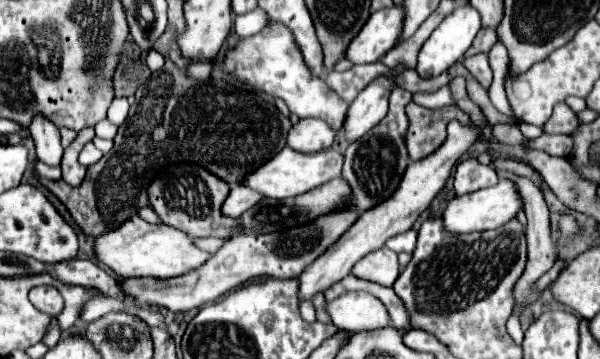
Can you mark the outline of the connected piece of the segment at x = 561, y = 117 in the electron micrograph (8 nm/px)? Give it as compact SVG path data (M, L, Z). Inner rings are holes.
M559 102L553 108L551 118L543 124L543 132L545 134L573 134L579 128L579 120L575 116L575 112L565 104Z

